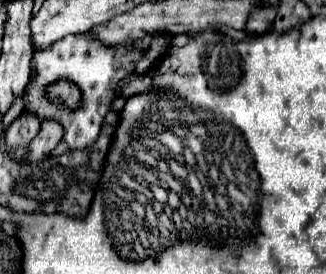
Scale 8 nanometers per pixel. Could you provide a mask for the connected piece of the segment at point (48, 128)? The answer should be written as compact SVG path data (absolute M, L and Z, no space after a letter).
M53 118L43 120L39 134L33 138L33 142L29 146L27 160L39 162L41 158L47 158L51 154L51 150L61 142L61 138L63 138L63 126Z

